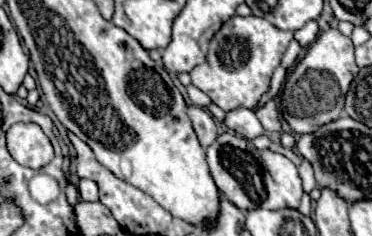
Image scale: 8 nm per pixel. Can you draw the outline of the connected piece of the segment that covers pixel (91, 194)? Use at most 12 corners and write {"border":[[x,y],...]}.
{"border":[[80,179],[78,191],[84,201],[98,201],[98,185]]}

